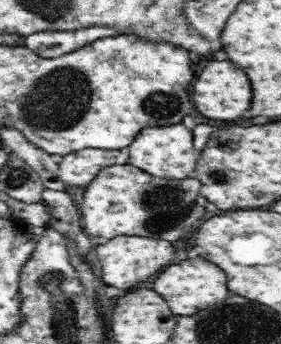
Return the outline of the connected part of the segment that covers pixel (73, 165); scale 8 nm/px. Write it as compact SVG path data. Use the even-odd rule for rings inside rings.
M85 148L63 157L59 161L59 179L66 185L86 186L106 166L126 164L128 150L102 150Z

